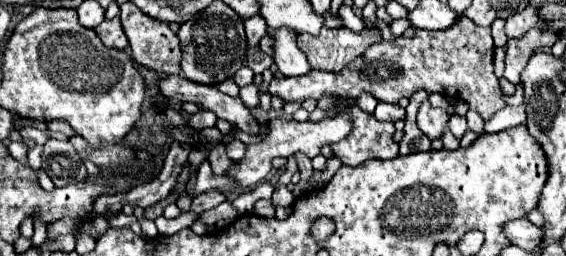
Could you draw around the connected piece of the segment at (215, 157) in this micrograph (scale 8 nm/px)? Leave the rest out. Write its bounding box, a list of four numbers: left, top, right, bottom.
[208,143,236,177]

